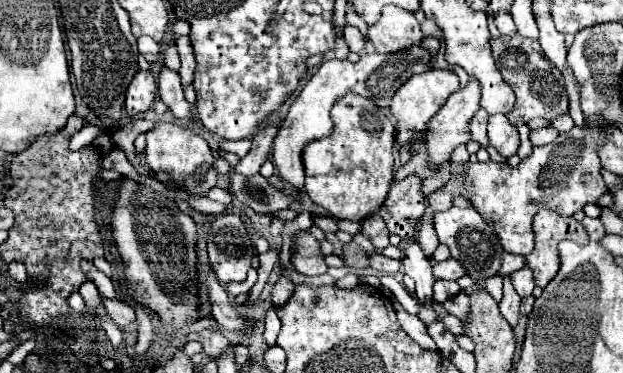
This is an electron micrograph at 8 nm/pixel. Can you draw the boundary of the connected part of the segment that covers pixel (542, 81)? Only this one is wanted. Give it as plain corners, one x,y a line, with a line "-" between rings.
520,34
500,36
500,38
492,40
492,52
494,52
494,60
496,60
500,74
504,76
504,80
512,86
512,90
516,94
516,106
508,114
512,126
528,124
528,120
532,120
536,116
554,120
568,112
568,94
564,88
564,78
562,78
560,70
556,66
552,66
552,62
548,62
548,58
544,56
538,42
528,40

